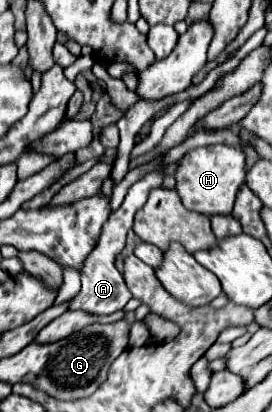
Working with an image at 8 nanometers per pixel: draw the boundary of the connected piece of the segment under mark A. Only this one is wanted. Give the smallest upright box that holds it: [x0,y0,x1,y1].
[68,172,162,316]

